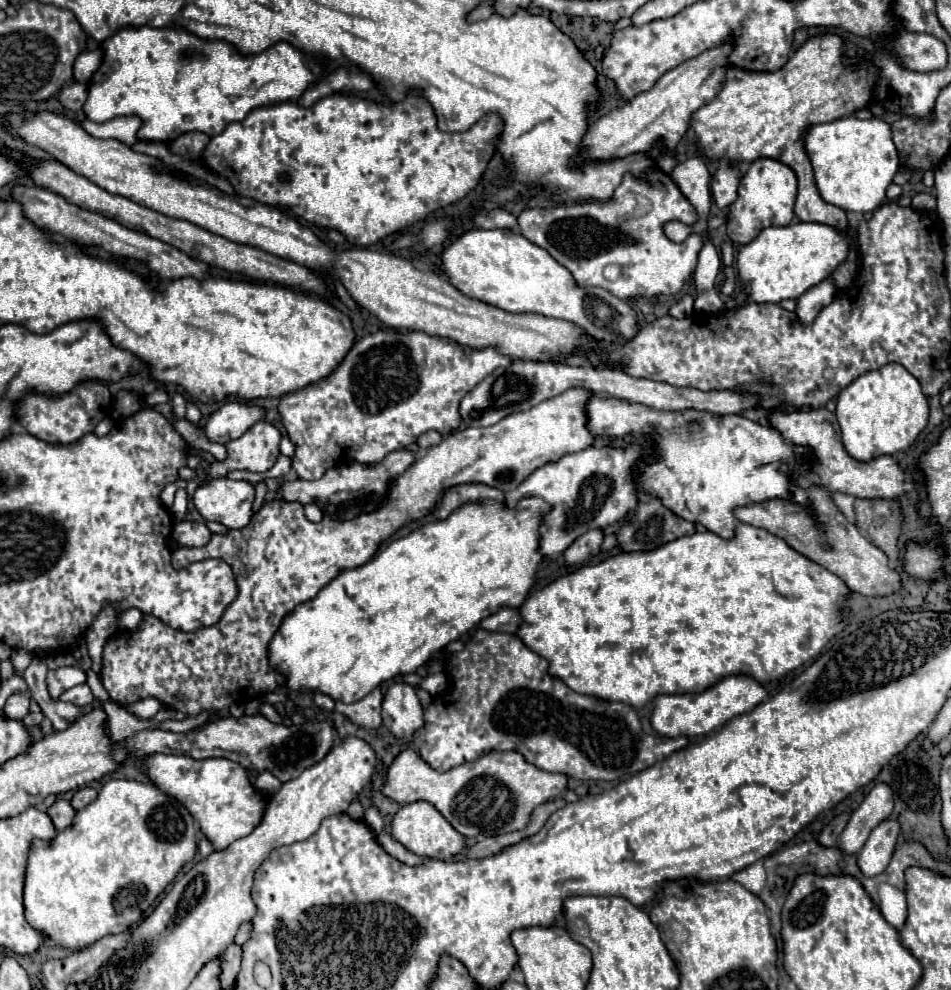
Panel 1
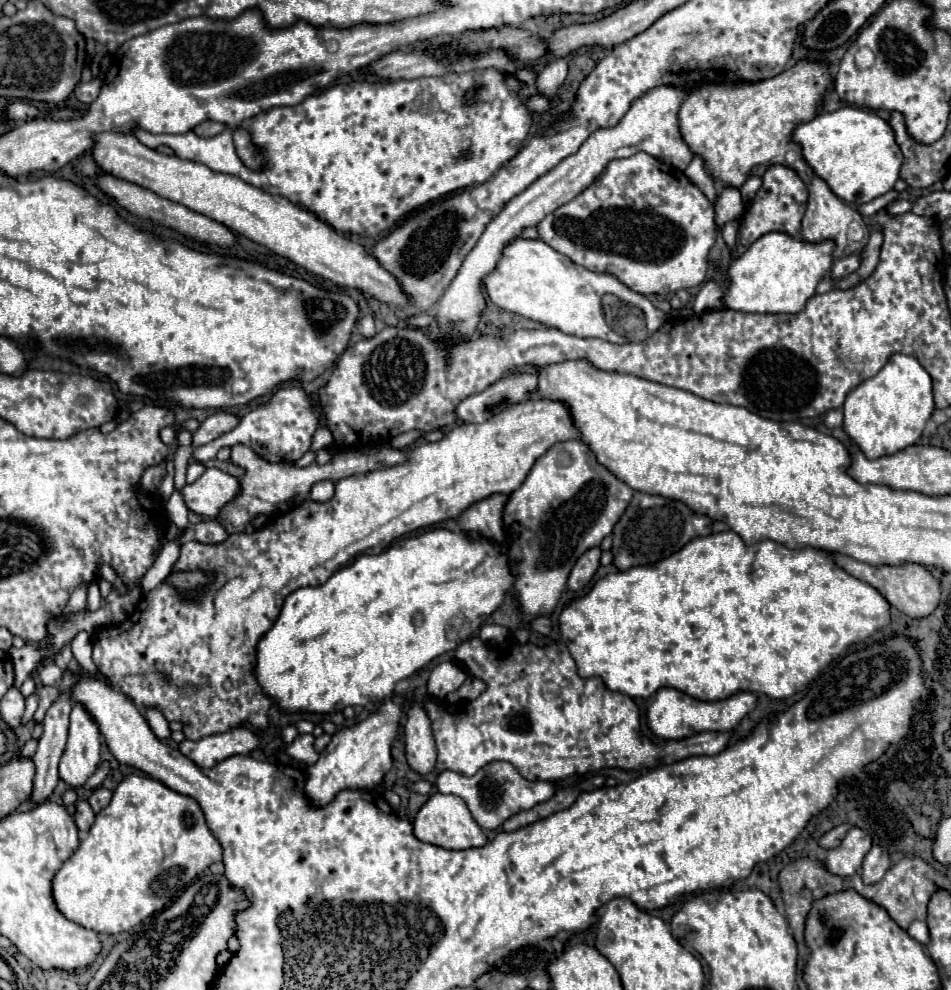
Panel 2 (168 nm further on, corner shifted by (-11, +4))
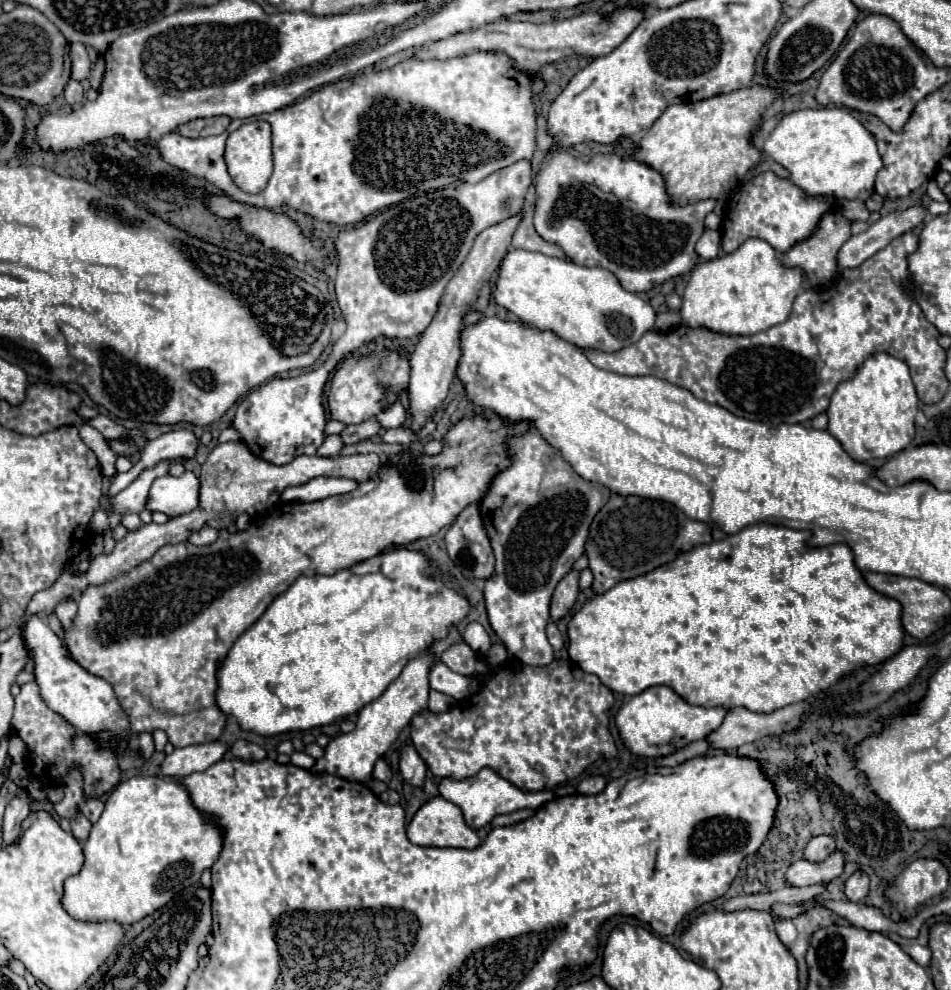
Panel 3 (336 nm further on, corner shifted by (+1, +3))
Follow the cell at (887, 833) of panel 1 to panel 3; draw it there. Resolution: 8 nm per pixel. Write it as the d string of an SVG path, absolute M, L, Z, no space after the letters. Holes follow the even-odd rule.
M856 871L852 877L848 877L846 889L844 889L848 901L862 903L868 897L868 883L870 883L868 881L868 875L862 873L862 871Z

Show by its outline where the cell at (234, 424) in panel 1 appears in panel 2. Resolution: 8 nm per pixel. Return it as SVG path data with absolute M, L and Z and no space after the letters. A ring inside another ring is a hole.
M216 412L216 414L208 416L208 418L202 422L200 430L196 430L196 432L192 434L192 444L194 444L194 446L208 444L208 442L212 442L214 438L218 438L218 436L230 432L232 428L236 428L238 422L240 422L240 418L238 418L236 414Z

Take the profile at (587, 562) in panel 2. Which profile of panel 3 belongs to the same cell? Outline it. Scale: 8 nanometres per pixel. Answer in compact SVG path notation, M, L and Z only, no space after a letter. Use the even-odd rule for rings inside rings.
M570 571L556 587L550 603L550 617L554 621L566 617L566 613L572 609L574 601L578 597L578 573Z

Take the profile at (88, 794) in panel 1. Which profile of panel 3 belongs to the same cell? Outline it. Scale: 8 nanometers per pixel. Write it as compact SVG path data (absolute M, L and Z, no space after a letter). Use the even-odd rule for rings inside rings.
M86 799L84 805L80 807L80 813L84 817L88 817L92 823L96 823L98 817L100 817L100 813L102 813L102 809L104 809L104 803L100 799Z

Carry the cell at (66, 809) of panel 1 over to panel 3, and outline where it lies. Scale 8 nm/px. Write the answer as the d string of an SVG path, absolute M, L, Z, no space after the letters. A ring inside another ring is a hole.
M78 813L78 815L70 821L70 825L72 825L72 835L74 835L78 841L86 841L86 839L88 839L88 833L90 833L90 829L92 829L92 823L90 823L82 813Z

